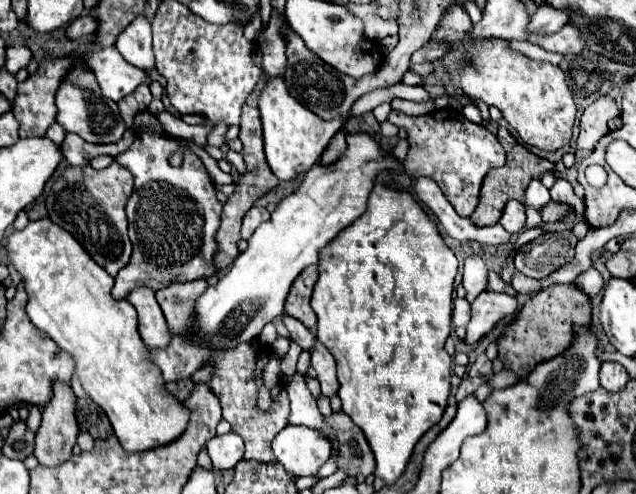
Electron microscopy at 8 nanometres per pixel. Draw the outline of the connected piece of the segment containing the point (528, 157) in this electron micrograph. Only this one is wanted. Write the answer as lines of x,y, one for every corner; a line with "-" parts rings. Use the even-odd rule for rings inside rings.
499,128
497,138
499,138
501,146
503,146
505,152
507,152
507,164
505,164
503,168
499,168
499,170
491,170
491,172
487,174
487,178
483,180
481,194
479,194
479,204
477,204
475,212
471,214
471,222
473,222
475,226
479,226
479,228
495,226
495,224
499,222
499,218
501,218
501,212
503,212
503,206
505,206
507,200
511,200
511,198
521,200
521,198
523,198
523,190
527,188
527,184
529,184
533,178
541,176
543,172
553,170
553,164
551,164
549,160
539,158
539,156
535,156
533,152
529,152
523,144
519,144
519,142
509,134
507,128

